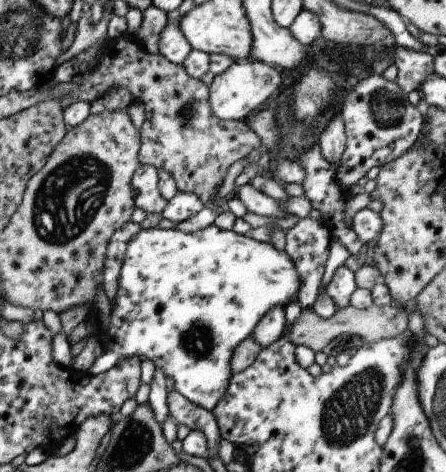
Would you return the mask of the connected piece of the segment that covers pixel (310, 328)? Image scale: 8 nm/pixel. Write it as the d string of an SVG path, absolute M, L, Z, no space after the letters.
M348 304L346 307L337 309L329 318L317 316L310 308L302 309L294 323L286 322L282 336L287 337L289 342L294 344L295 347L303 345L315 353L340 334L350 336L355 334L363 343L370 343L396 337L406 328L407 314L405 314L400 305L391 304L380 307L372 304L363 310L359 310Z

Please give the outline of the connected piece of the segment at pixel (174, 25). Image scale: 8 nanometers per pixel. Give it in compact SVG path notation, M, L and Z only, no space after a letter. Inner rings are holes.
M169 19L159 33L158 53L169 62L181 65L190 50L189 43L183 36L177 19Z

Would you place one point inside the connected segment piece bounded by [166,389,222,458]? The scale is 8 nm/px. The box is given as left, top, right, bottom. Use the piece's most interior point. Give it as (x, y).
(184, 412)

